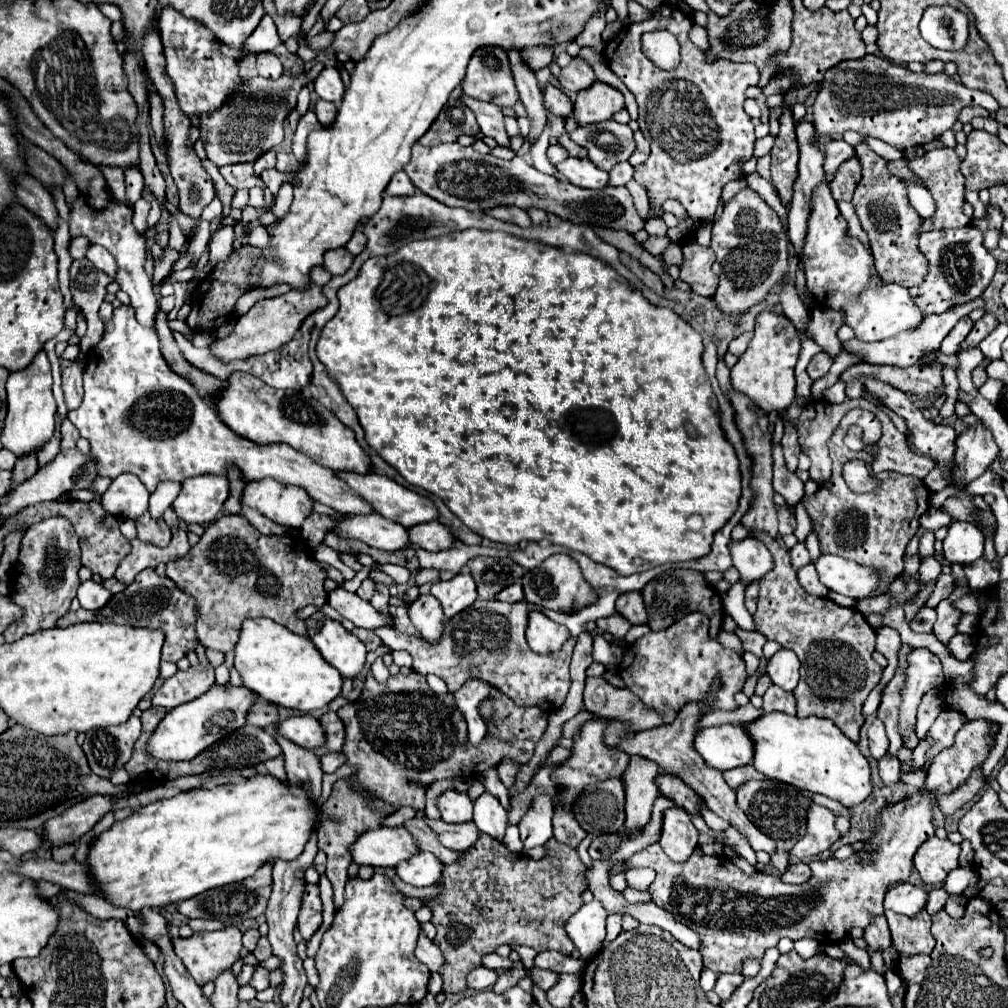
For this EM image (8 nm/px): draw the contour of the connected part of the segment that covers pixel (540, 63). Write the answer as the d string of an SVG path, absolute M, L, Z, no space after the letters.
M538 46L538 48L528 48L528 50L524 50L524 52L522 52L522 58L524 58L524 62L526 62L526 66L528 66L530 70L538 72L540 68L546 68L546 66L554 60L554 54L550 52L550 48Z

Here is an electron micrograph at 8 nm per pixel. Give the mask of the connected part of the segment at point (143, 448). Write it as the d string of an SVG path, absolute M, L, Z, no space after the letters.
M132 306L114 308L112 318L110 318L108 322L104 322L102 340L88 352L88 358L86 358L86 368L84 368L84 400L82 400L80 408L68 412L68 420L80 430L80 436L90 442L90 448L92 448L92 452L94 452L94 456L96 456L96 462L98 462L98 474L100 474L100 476L116 478L118 474L130 472L130 474L138 476L140 482L142 482L150 492L154 492L156 486L158 486L160 482L164 482L164 480L182 482L182 480L186 480L186 478L200 476L200 474L208 474L208 472L210 472L210 474L226 474L226 472L228 472L228 466L236 466L236 468L242 472L242 476L244 476L246 482L250 482L250 480L262 480L262 478L274 478L274 480L280 482L280 484L294 484L294 486L300 486L300 488L304 488L316 502L322 502L322 504L334 508L334 510L340 512L340 514L358 516L358 514L372 514L372 512L374 512L372 506L368 506L350 486L346 486L346 482L344 482L342 478L338 478L336 472L332 472L332 470L326 468L326 466L320 466L318 462L312 462L312 458L304 456L302 452L296 452L296 450L290 448L288 444L268 444L268 446L260 446L260 444L250 442L250 440L246 440L246 438L240 438L236 432L232 432L222 420L218 420L216 410L196 394L196 388L194 388L188 380L184 380L182 376L178 376L178 374L174 374L174 372L170 370L170 366L166 364L166 360L164 360L162 354L160 354L160 344L158 344L156 332L154 332L154 330L148 330L146 326L142 326L140 322L136 322L136 316L134 316Z

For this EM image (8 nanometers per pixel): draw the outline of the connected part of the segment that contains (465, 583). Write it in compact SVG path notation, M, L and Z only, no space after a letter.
M460 572L448 582L432 584L432 594L440 600L444 614L448 618L462 612L464 608L468 608L478 598L476 584L468 572Z

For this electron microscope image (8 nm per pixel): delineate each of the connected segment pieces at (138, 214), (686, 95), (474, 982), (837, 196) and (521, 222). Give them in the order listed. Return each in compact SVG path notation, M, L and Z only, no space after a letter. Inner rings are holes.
M140 198L136 204L134 204L134 224L138 224L138 232L144 232L146 230L146 216L150 212L150 206L144 198Z
M660 4L648 20L644 20L640 24L624 26L620 30L620 34L606 44L604 52L608 58L610 70L634 94L636 104L640 108L640 116L638 116L640 132L644 134L644 138L652 146L648 160L634 168L634 180L640 182L648 190L652 204L660 206L664 200L674 198L686 208L690 218L704 220L716 212L718 196L720 196L724 184L740 178L742 176L740 174L742 162L752 158L754 140L756 140L754 138L754 124L750 122L750 116L744 112L742 104L746 100L744 98L746 88L756 84L760 76L758 76L758 68L752 64L736 64L730 60L708 62L706 54L690 42L690 38L688 38L690 28L692 28L692 20L688 18L688 14L684 14L678 6ZM656 30L668 30L680 42L680 64L674 70L660 70L642 52L640 36L644 32L656 32Z
M476 968L468 974L466 982L468 982L468 988L472 990L484 990L484 988L490 988L494 982L498 980L498 974L494 970L488 970L488 968Z
M850 158L848 162L842 162L836 170L836 176L832 180L832 196L834 200L850 200L856 184L860 182L860 162L858 158Z
M496 206L496 210L484 210L484 214L492 216L492 218L498 218L498 220L504 220L504 222L512 222L512 224L518 224L522 228L528 228L532 226L528 214L516 206Z

